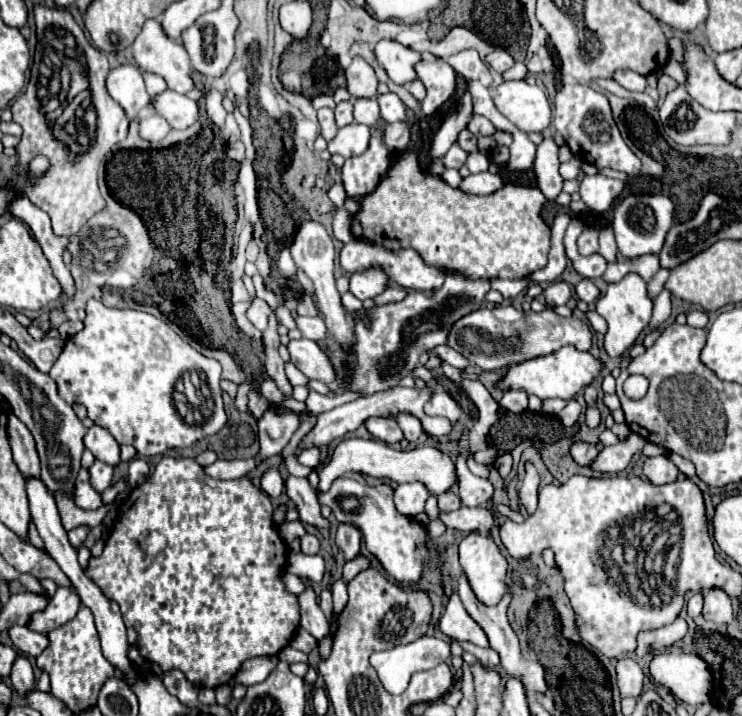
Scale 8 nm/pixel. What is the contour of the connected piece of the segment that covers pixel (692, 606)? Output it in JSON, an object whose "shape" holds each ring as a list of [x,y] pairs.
{"shape":[[[696,593],[696,595],[692,595],[692,597],[688,599],[686,611],[688,611],[688,617],[692,617],[692,619],[702,613],[702,595],[700,595],[700,593]]]}

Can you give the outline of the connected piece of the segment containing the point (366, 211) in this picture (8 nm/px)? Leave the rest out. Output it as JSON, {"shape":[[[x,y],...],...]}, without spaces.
{"shape":[[[404,153],[380,181],[376,191],[362,199],[362,209],[352,219],[352,233],[356,239],[378,243],[392,251],[414,247],[426,263],[446,271],[462,271],[476,279],[518,279],[528,277],[546,265],[550,251],[550,227],[542,219],[546,201],[548,199],[538,187],[520,187],[512,183],[486,197],[468,195],[450,187],[440,177],[424,173],[418,167],[416,155]]]}

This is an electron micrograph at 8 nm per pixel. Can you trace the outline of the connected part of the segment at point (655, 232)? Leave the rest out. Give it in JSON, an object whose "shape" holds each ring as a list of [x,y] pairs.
{"shape":[[[628,195],[616,209],[612,217],[612,229],[616,235],[618,251],[628,257],[642,257],[642,255],[658,255],[664,237],[674,221],[674,203],[666,195]]]}

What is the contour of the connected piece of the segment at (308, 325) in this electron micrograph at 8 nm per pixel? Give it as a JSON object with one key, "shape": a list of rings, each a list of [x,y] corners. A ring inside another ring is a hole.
{"shape":[[[296,317],[296,325],[306,339],[312,339],[312,341],[326,339],[326,325],[322,317]]]}

